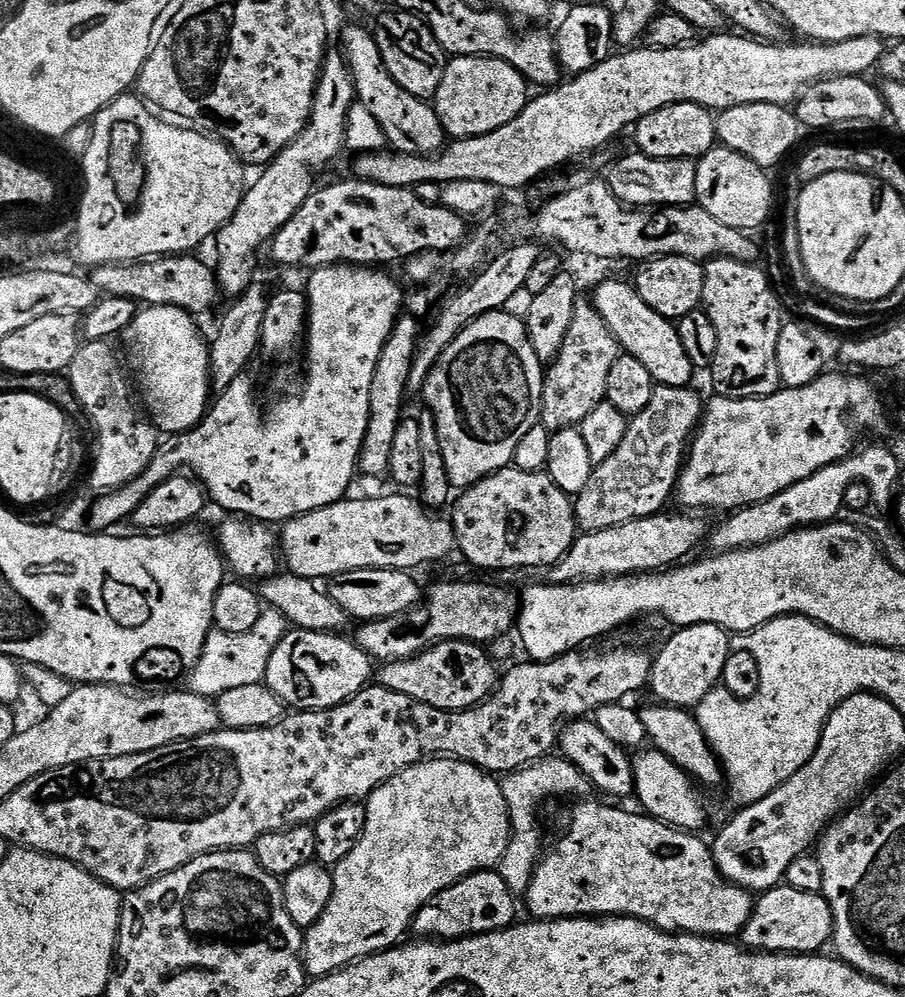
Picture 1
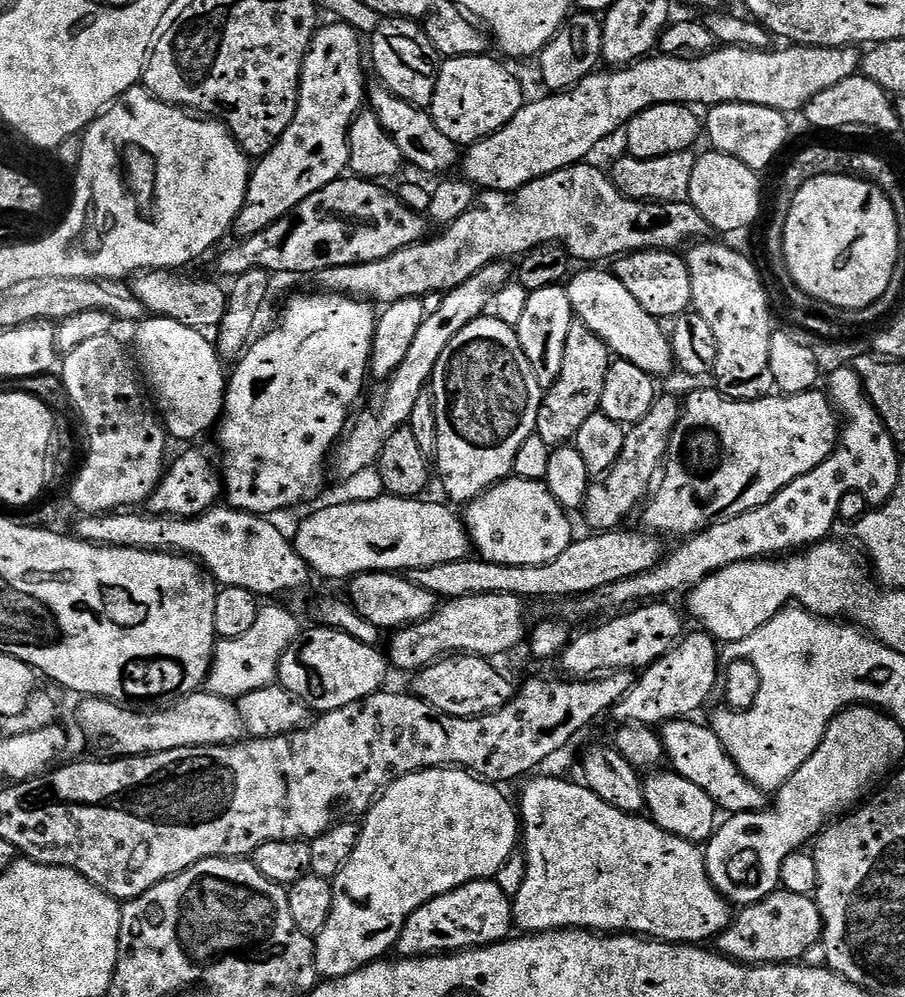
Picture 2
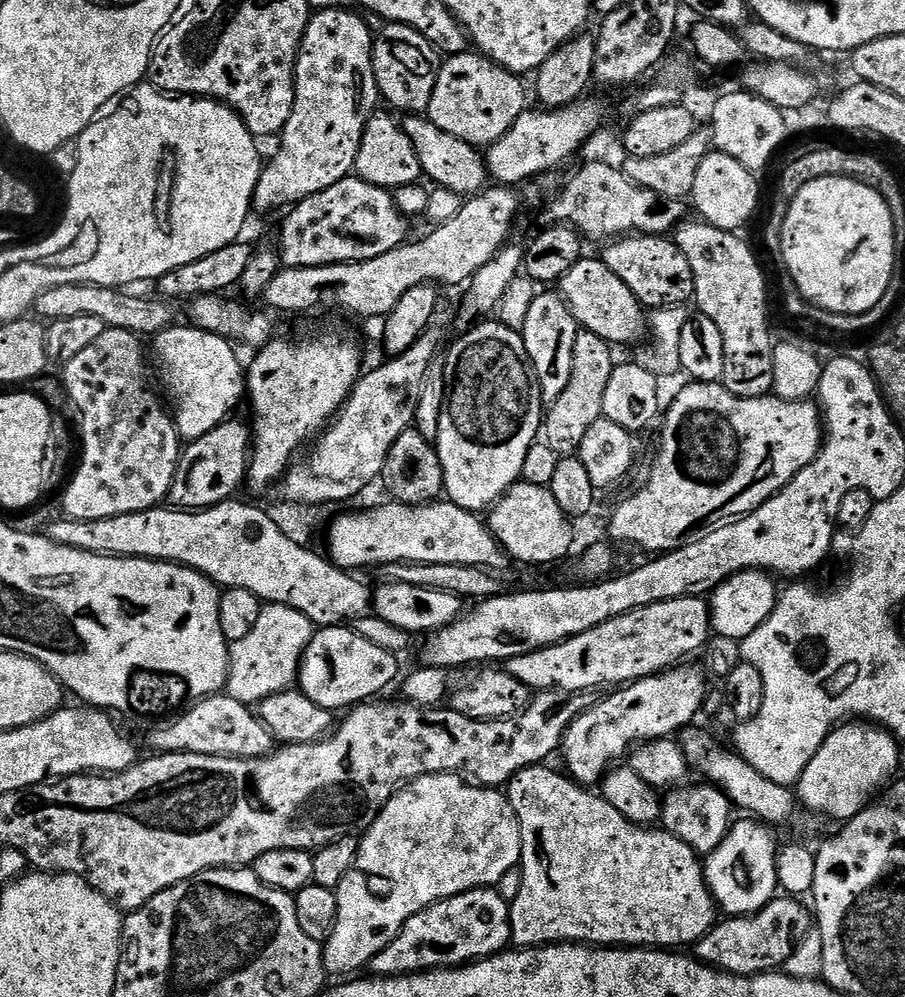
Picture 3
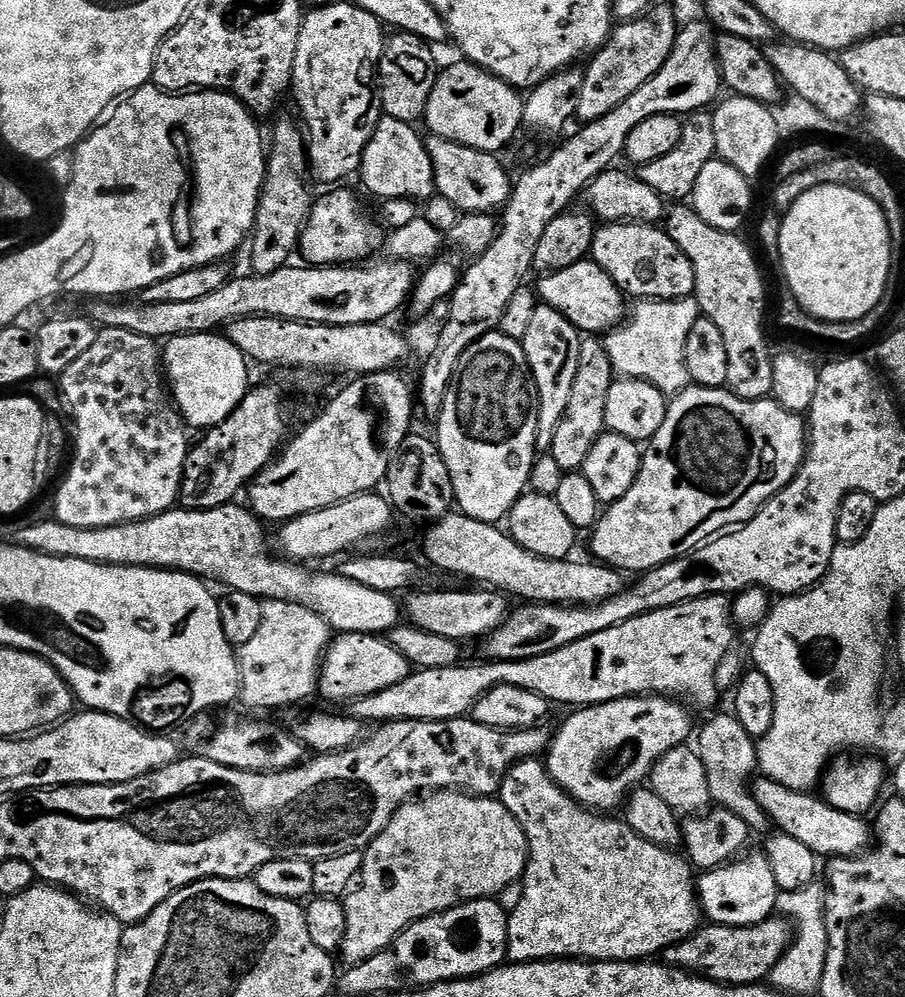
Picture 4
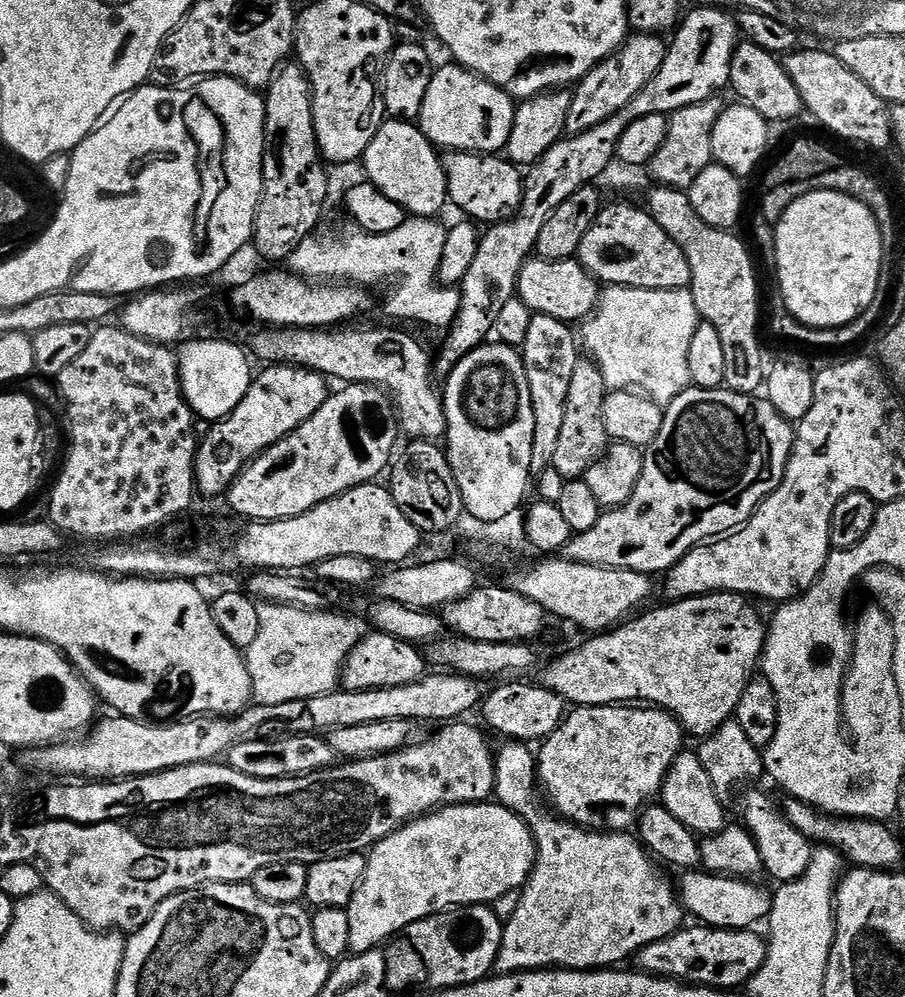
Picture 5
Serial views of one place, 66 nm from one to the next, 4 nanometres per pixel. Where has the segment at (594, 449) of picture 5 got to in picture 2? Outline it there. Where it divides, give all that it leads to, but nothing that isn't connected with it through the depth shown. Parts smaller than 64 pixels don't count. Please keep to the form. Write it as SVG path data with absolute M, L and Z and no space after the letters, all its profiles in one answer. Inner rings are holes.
M574 326L569 333L561 374L543 397L535 435L541 436L550 446L564 446L575 441L586 420L600 412L602 392L613 359L602 338L598 338L589 328Z

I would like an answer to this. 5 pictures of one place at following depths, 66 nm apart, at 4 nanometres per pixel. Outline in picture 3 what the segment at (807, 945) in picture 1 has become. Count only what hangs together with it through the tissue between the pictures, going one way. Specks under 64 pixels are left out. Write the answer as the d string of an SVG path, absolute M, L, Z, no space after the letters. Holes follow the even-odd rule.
M777 898L752 916L721 919L694 945L695 959L702 964L708 964L711 968L717 968L720 972L729 972L731 976L758 976L762 972L783 969L784 963L791 958L797 946L808 939L813 931L814 916L809 905L805 904L796 898Z

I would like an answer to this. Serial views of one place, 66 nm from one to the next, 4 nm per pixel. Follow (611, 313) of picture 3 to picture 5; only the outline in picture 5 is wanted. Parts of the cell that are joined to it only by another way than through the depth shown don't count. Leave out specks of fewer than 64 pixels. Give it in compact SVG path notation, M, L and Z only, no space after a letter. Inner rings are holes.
M530 258L522 266L516 282L516 296L535 314L565 322L583 322L596 311L600 302L601 285L592 277L579 259L542 260Z

